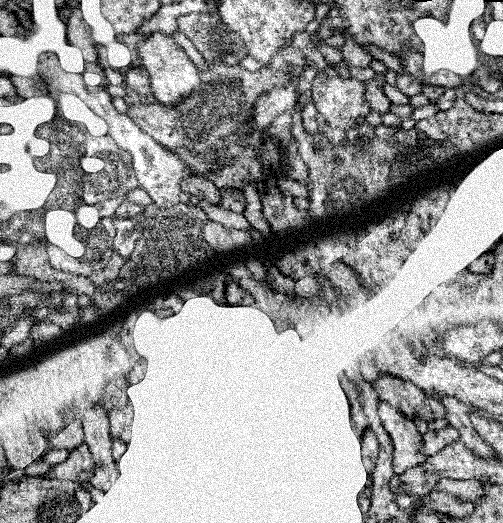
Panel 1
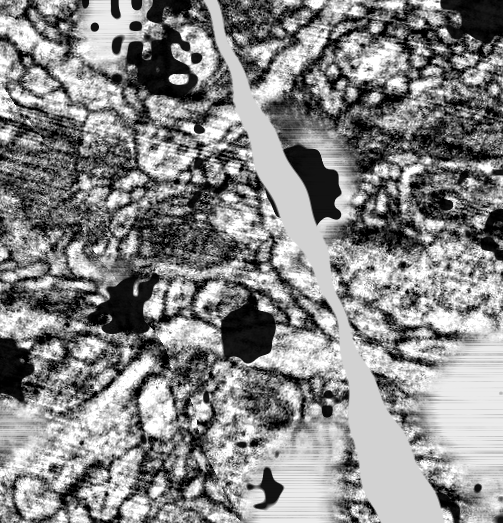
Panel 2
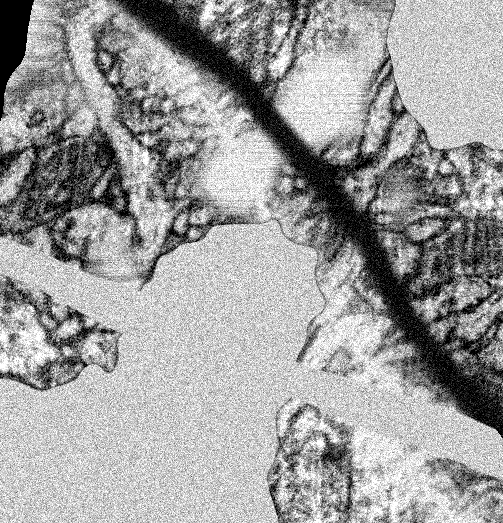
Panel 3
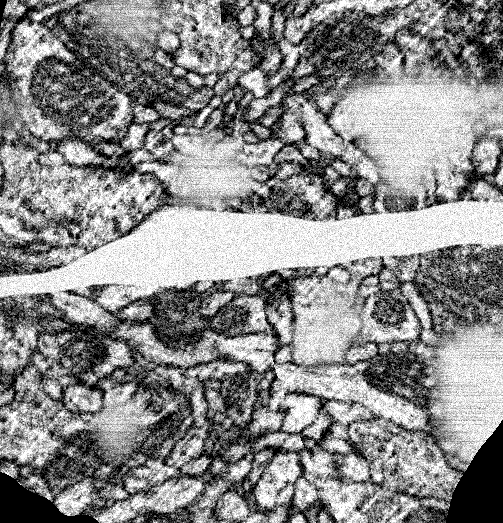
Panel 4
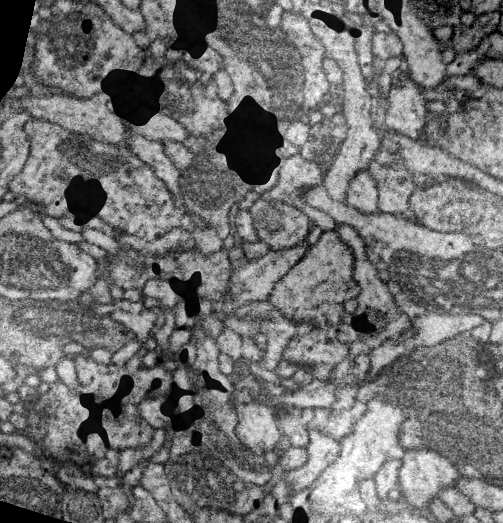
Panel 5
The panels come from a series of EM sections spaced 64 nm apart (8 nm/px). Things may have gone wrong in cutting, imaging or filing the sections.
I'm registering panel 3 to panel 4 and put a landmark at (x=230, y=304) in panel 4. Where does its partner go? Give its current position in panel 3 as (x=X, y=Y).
(x=310, y=221)

